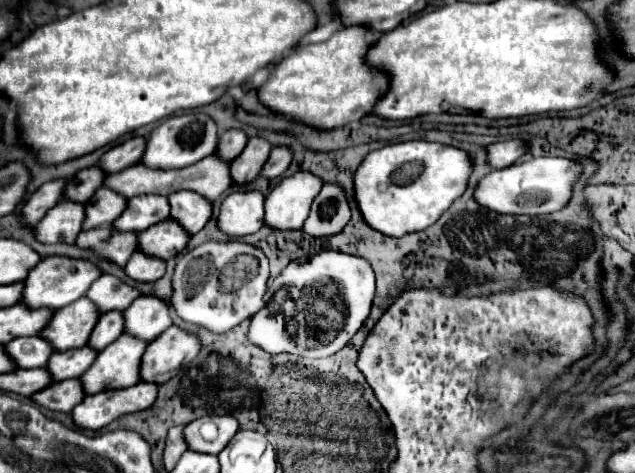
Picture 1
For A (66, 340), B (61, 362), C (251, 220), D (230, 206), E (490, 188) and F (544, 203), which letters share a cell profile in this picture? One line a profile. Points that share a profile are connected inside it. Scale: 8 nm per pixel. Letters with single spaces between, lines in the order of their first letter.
A
B
C D
E F

